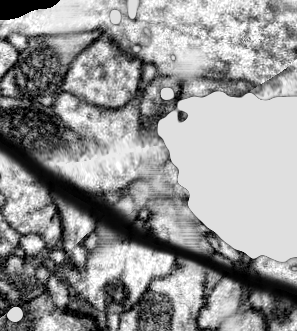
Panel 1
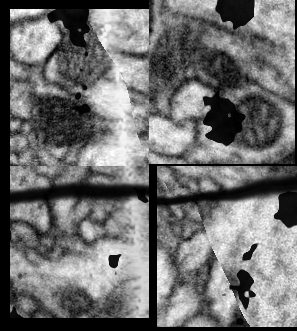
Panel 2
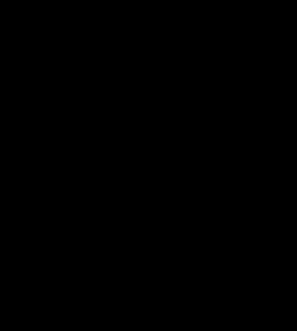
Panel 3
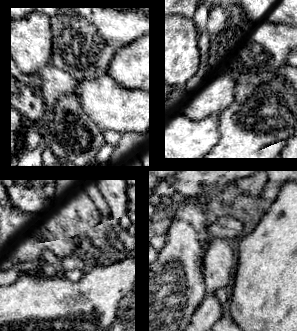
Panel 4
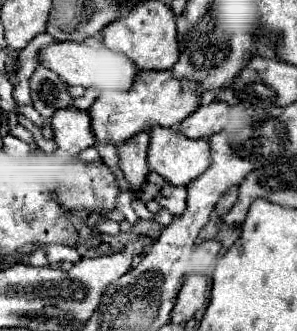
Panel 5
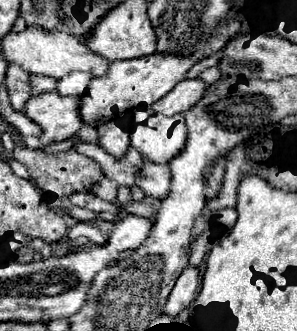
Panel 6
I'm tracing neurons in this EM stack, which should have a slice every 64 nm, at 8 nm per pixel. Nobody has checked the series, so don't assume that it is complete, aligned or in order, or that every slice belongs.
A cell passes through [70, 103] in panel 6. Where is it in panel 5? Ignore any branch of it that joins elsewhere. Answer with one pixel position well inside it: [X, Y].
[70, 132]

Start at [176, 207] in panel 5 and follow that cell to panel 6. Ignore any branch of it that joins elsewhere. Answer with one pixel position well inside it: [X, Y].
[157, 181]

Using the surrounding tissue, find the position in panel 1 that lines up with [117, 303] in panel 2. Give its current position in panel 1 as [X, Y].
[145, 293]

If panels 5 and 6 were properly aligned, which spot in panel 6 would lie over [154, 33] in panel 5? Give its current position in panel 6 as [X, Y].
[129, 28]

